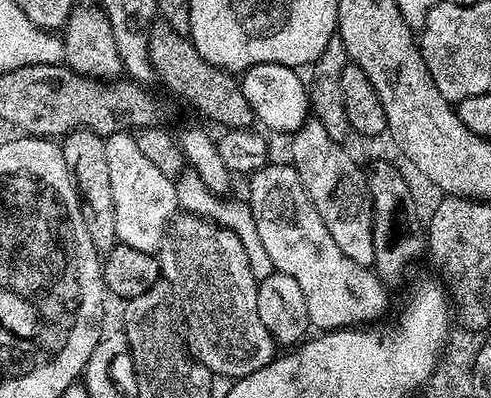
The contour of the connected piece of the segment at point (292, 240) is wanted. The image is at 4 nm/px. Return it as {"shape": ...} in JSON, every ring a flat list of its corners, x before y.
{"shape":[[269,162,261,170,250,173,249,180,251,189,248,190,247,196,245,195,245,200,251,206,258,247,263,247,274,271,297,278,297,286,301,286,301,294,305,294,305,307,309,310,311,328,334,332,336,328,371,326,382,321,382,316,387,312,388,285,384,284,368,265,353,262,353,258,348,258,341,246,333,242,333,234,325,230,325,222,321,222,321,214,317,214,317,206,313,206,301,182,299,171,287,162]]}

